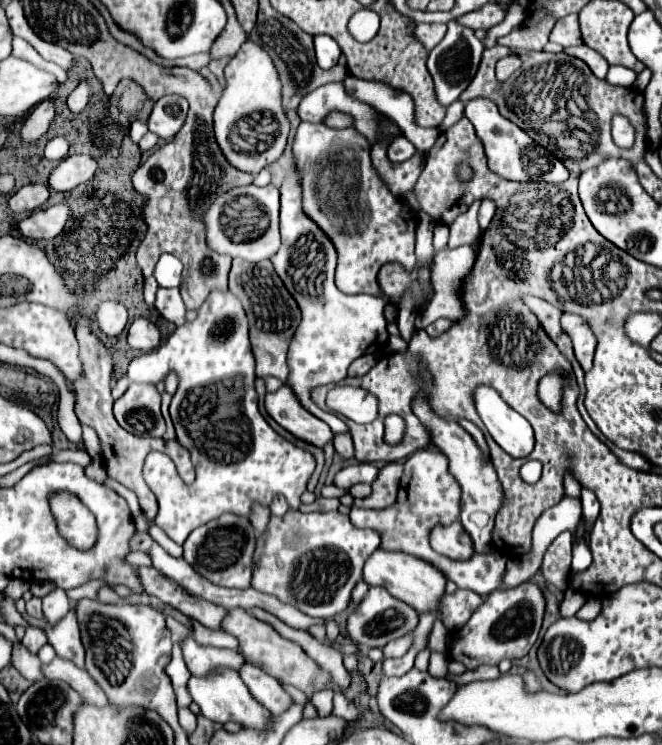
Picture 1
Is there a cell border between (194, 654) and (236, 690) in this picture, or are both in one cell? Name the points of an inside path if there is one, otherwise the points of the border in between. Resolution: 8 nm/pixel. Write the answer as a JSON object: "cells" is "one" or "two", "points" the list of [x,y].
{"cells":"two","points":[[192,675],[203,676],[207,673],[210,673],[214,668],[219,667],[228,667],[238,670]]}

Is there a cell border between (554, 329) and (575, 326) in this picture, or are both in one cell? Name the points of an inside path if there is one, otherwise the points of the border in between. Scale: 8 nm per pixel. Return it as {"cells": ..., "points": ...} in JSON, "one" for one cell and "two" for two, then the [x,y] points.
{"cells":"two","points":[[564,312],[560,324],[564,332],[567,332],[571,338],[575,357],[582,368]]}

